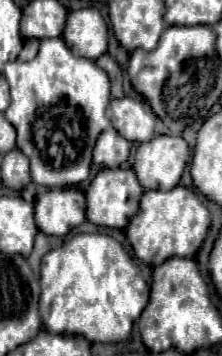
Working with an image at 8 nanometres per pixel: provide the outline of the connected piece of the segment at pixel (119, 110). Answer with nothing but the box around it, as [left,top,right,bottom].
[110,96,154,142]

